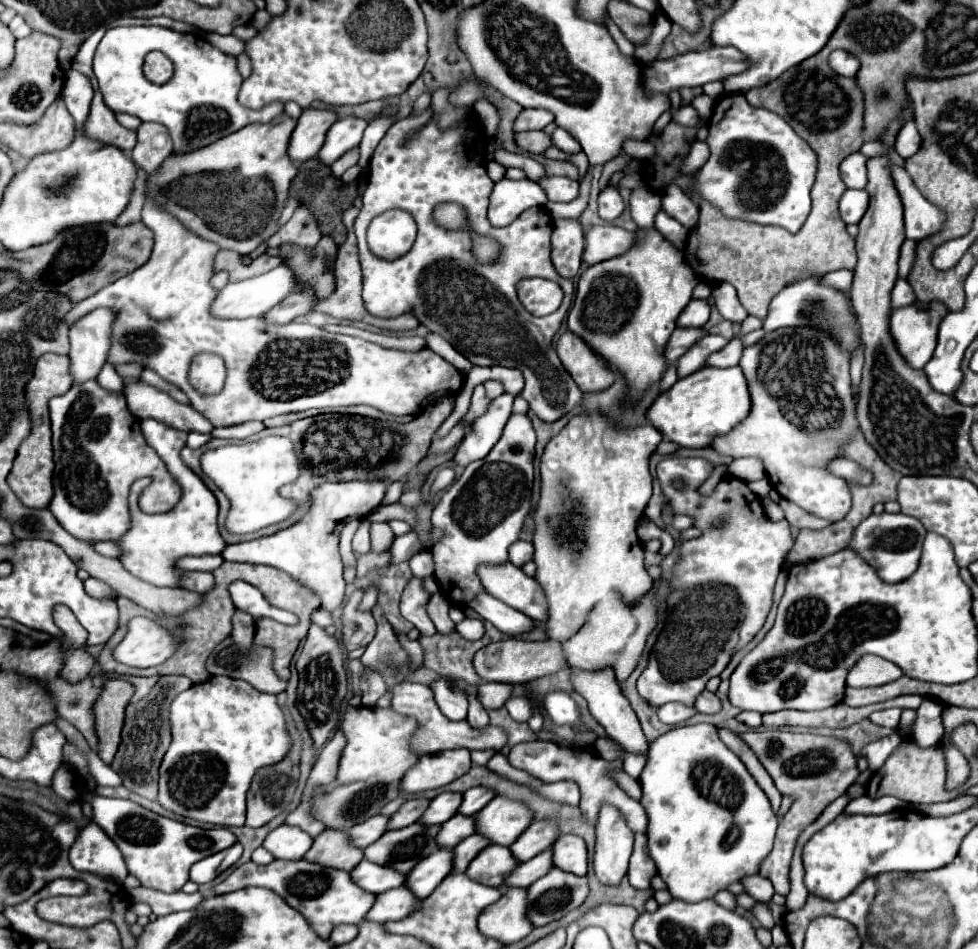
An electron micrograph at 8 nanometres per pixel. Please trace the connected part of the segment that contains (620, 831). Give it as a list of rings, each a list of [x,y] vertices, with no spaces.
[[[604,803],[598,813],[596,821],[596,847],[594,847],[594,873],[596,879],[604,885],[618,885],[622,877],[628,871],[628,859],[632,855],[632,845],[634,845],[634,833],[630,831],[624,815],[614,807]]]

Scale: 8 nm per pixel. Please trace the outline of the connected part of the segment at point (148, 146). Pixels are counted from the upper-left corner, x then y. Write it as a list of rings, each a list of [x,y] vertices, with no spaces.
[[[142,123],[138,127],[138,143],[132,149],[134,163],[148,175],[156,173],[166,157],[170,157],[172,141],[166,127],[160,123]]]

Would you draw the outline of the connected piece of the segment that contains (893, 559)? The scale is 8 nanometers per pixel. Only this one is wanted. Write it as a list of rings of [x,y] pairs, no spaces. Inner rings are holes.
[[[896,513],[896,515],[870,515],[860,523],[860,527],[854,533],[854,539],[850,543],[850,549],[860,553],[874,569],[878,569],[878,575],[886,583],[898,583],[902,579],[908,579],[920,563],[922,553],[922,541],[926,537],[924,525],[908,515]]]

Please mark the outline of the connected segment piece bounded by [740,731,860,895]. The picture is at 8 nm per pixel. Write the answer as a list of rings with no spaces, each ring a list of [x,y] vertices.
[[[750,731],[740,735],[752,751],[758,755],[760,763],[766,767],[770,777],[774,779],[778,791],[794,799],[788,813],[780,819],[778,833],[774,839],[774,849],[760,865],[760,875],[770,879],[776,893],[786,895],[790,891],[790,861],[794,853],[794,845],[802,829],[806,829],[828,803],[838,799],[846,793],[846,789],[856,783],[858,771],[858,757],[850,749],[850,743],[836,737],[824,735],[802,735],[802,733],[788,733],[788,731]]]

